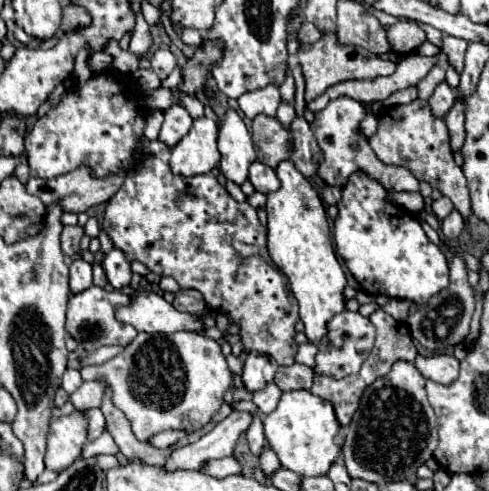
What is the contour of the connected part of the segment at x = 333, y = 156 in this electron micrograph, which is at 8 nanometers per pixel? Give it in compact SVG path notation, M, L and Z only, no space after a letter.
M340 96L336 100L330 100L330 104L324 110L314 114L312 132L316 134L316 140L318 140L318 144L320 144L322 152L324 152L324 160L322 160L320 168L318 168L318 176L326 184L342 188L352 172L364 170L368 176L376 178L388 190L416 192L418 190L416 176L408 168L380 162L376 158L374 150L370 148L368 138L364 138L364 134L360 134L360 122L366 118L366 114L368 114L368 104L356 102L354 98L348 98L348 96Z

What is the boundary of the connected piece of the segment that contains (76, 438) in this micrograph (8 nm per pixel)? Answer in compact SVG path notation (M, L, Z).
M74 410L68 416L52 418L46 450L46 468L64 470L78 456L88 440L88 416L86 410Z

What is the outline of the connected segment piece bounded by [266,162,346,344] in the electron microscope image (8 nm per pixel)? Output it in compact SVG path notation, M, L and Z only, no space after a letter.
M280 162L276 174L282 186L268 194L268 252L274 266L290 280L292 294L300 306L300 320L306 324L304 332L308 342L318 344L320 338L328 334L332 316L344 310L346 274L336 260L328 218L310 180L304 178L292 162Z

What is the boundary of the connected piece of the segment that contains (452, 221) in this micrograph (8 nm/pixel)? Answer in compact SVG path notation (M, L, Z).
M452 210L452 212L442 220L442 232L444 232L444 236L450 238L450 240L458 238L460 232L462 232L462 228L464 228L464 218L462 218L462 214L460 214L458 210Z

